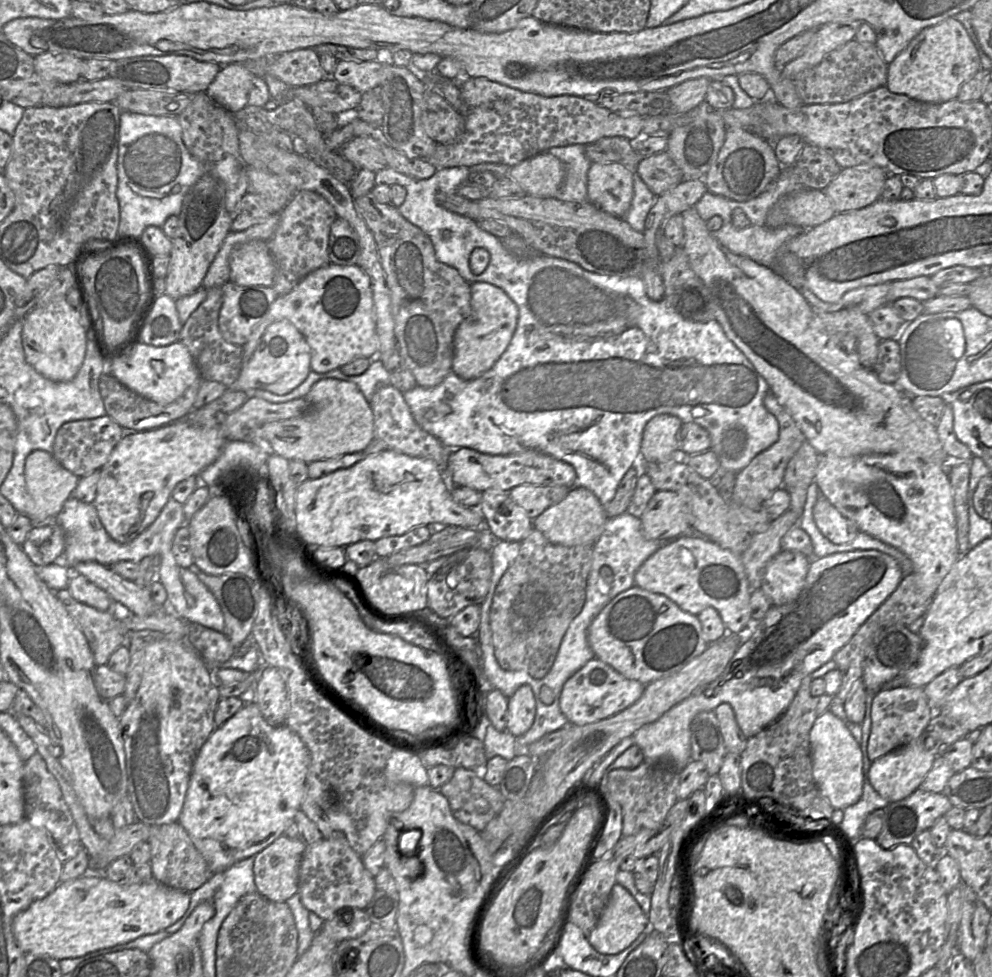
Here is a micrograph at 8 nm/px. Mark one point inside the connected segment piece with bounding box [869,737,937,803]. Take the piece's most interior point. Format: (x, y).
(896, 775)

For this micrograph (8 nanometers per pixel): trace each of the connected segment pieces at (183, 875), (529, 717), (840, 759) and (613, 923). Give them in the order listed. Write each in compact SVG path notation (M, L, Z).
M178 823L150 825L150 835L147 840L151 847L151 860L153 878L173 889L193 892L201 887L213 873L196 849L184 827Z
M529 685L520 686L508 698L506 730L515 737L525 734L533 725L536 715L536 702Z
M829 710L818 717L809 733L812 773L820 794L835 808L844 810L857 803L863 792L863 755L860 744L855 741L844 722Z
M616 883L608 904L588 938L592 947L604 955L619 954L649 926L649 917L622 885Z

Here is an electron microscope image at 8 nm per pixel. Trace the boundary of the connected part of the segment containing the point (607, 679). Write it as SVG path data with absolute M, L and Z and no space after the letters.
M593 658L564 683L559 706L570 724L583 726L614 716L630 707L642 696L645 687L637 680L624 677L605 662Z

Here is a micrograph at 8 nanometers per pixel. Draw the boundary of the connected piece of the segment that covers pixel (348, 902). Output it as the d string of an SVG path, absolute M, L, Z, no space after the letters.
M332 835L306 845L299 869L299 890L301 903L308 911L327 921L344 908L365 910L376 889L374 877L365 869L362 857L350 847L344 835Z

